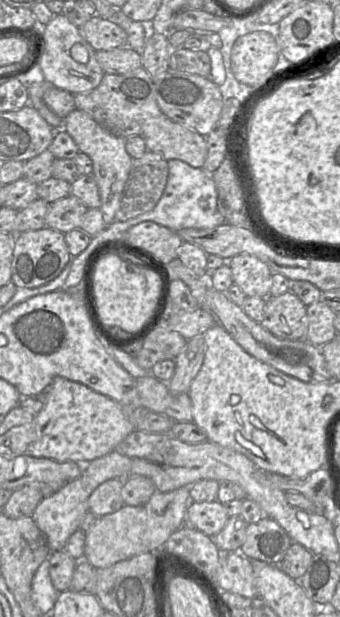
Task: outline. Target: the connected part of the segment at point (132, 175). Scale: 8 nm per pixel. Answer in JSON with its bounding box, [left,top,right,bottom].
[115,150,168,221]

